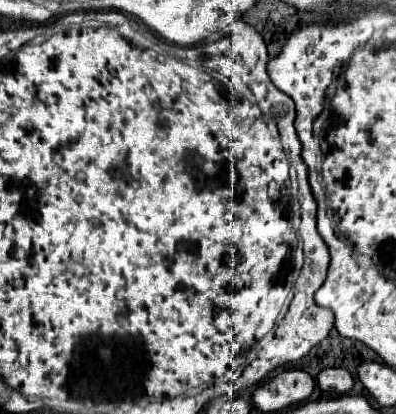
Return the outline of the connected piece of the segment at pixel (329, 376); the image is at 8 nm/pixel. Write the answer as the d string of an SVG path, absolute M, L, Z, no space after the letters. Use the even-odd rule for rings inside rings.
M330 367L318 375L318 387L328 395L344 395L352 389L354 379L346 369Z

